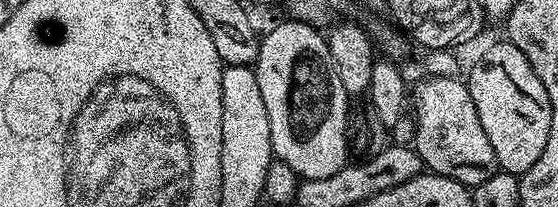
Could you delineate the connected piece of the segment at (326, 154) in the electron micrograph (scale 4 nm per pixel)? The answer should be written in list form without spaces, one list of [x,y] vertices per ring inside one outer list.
[[[285,20],[267,37],[265,34],[261,38],[256,62],[260,95],[264,95],[264,107],[268,107],[268,127],[272,135],[274,157],[288,163],[288,167],[292,167],[299,178],[325,179],[335,175],[348,163],[345,141],[348,94],[344,83],[340,83],[340,75],[336,75],[326,37],[318,34],[321,32],[305,21]]]

